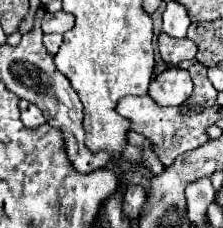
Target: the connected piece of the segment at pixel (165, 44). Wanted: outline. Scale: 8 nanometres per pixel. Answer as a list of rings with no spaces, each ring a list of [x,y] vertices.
[[[161,33],[157,37],[157,43],[159,43],[159,53],[167,65],[177,65],[183,59],[195,59],[195,55],[197,55],[197,43],[189,41],[187,37],[173,39],[173,37]]]

